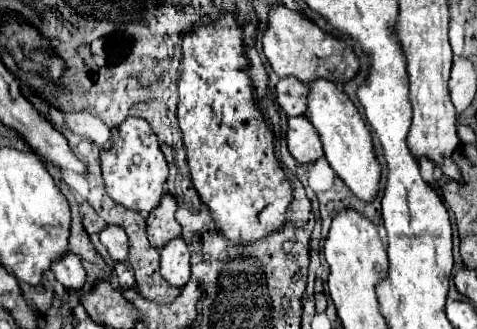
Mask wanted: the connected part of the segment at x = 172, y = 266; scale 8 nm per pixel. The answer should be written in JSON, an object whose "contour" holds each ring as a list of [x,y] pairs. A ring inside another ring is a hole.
{"contour":[[[182,237],[170,241],[166,247],[160,249],[160,273],[174,287],[184,287],[188,283],[190,251]]]}

